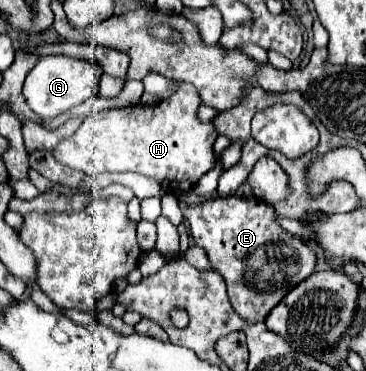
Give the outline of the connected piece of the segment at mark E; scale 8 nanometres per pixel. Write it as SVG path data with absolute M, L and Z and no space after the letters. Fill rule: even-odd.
M179 194L179 206L181 206L183 216L189 220L189 228L191 228L195 244L207 252L213 268L223 276L233 309L249 323L263 322L267 318L267 314L271 312L271 308L277 306L291 288L295 288L299 282L303 282L307 276L311 276L315 272L315 262L317 262L315 252L299 236L293 236L287 230L283 230L277 224L273 206L265 204L263 200L259 200L255 196L249 196L249 198L227 196L227 198L207 200L207 202L195 204L195 206L185 206L181 202L181 194ZM277 272L281 272L283 280L285 280L285 286L281 286L281 288L275 280Z

